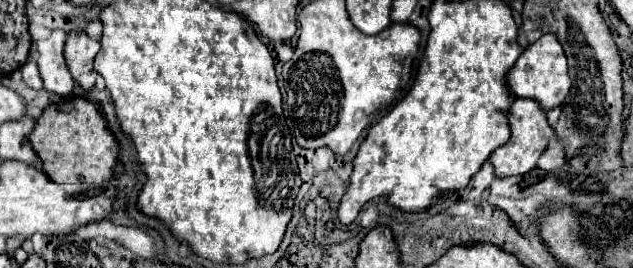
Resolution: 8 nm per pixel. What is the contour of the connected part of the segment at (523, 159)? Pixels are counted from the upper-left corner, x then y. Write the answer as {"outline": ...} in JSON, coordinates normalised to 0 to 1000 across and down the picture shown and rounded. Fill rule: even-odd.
{"outline":[[[814,373],[804,403],[801,425],[804,448],[804,478],[807,478],[807,515],[798,545],[791,545],[776,590],[773,604],[779,612],[782,657],[785,664],[801,664],[801,657],[826,657],[833,649],[839,627],[845,627],[852,582],[861,567],[870,507],[874,507],[874,478],[867,470],[861,418],[852,418],[852,396],[839,373]]]}

